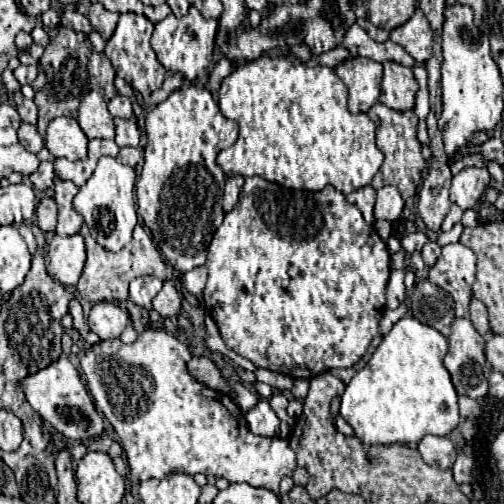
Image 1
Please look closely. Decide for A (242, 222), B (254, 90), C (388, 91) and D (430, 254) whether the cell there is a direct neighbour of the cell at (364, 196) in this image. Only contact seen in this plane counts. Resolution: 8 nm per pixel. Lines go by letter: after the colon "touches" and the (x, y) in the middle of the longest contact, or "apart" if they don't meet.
A: touches (358, 209)
B: touches (358, 189)
C: apart
D: apart

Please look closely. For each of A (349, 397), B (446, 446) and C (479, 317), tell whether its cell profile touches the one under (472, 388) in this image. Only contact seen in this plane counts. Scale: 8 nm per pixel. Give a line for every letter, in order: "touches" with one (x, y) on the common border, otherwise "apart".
A: touches (447, 369)
B: apart
C: touches (475, 327)

